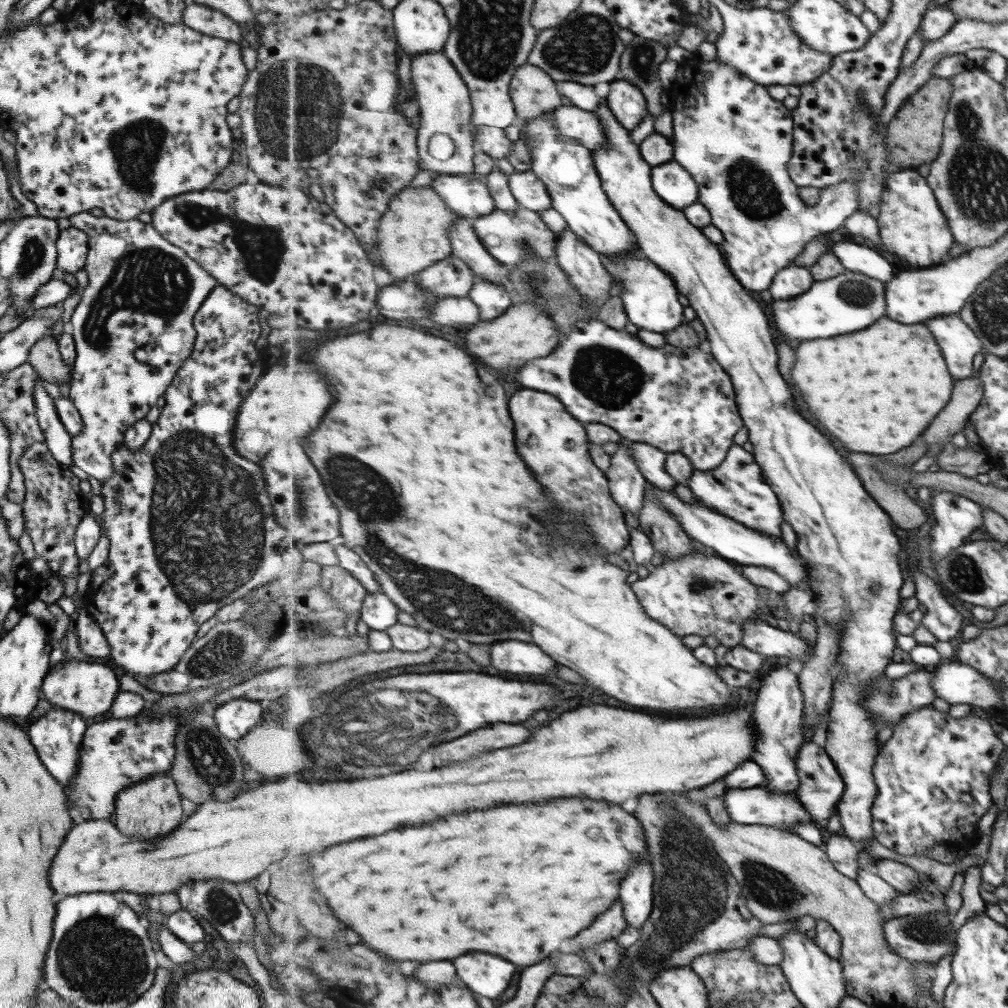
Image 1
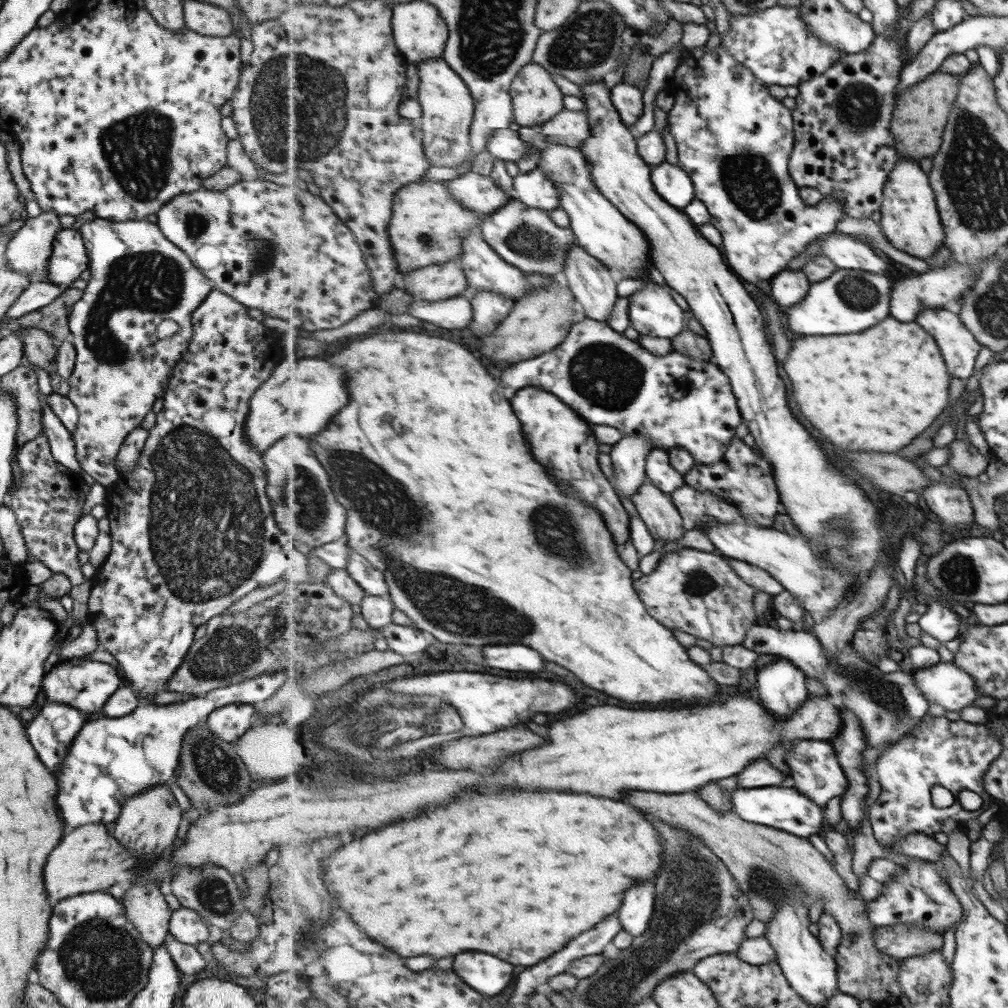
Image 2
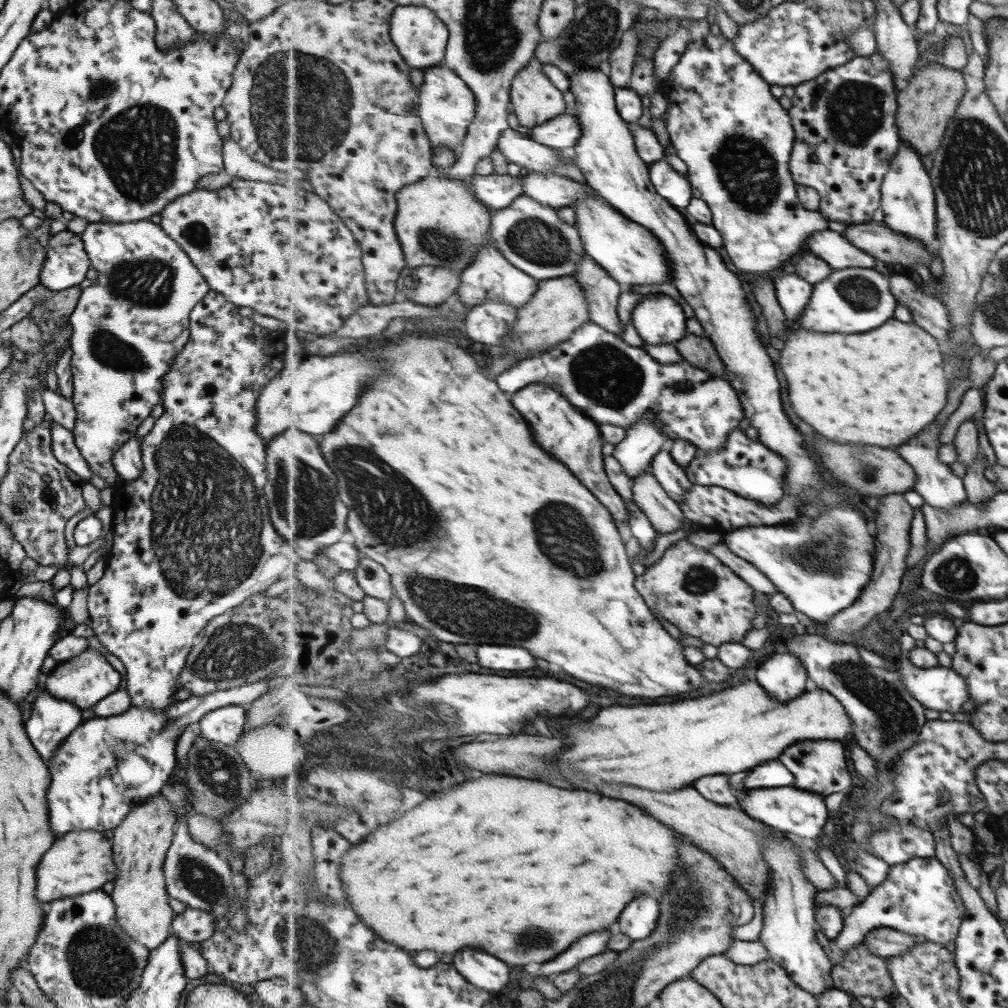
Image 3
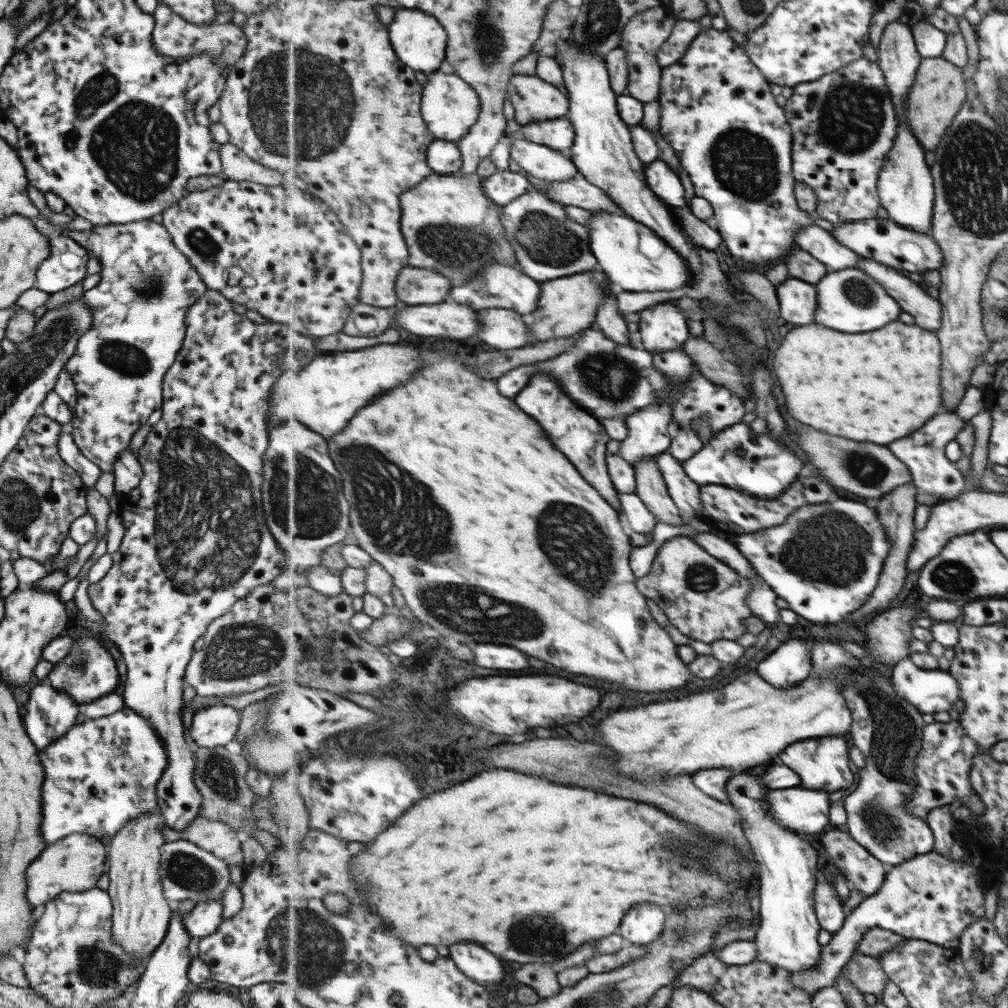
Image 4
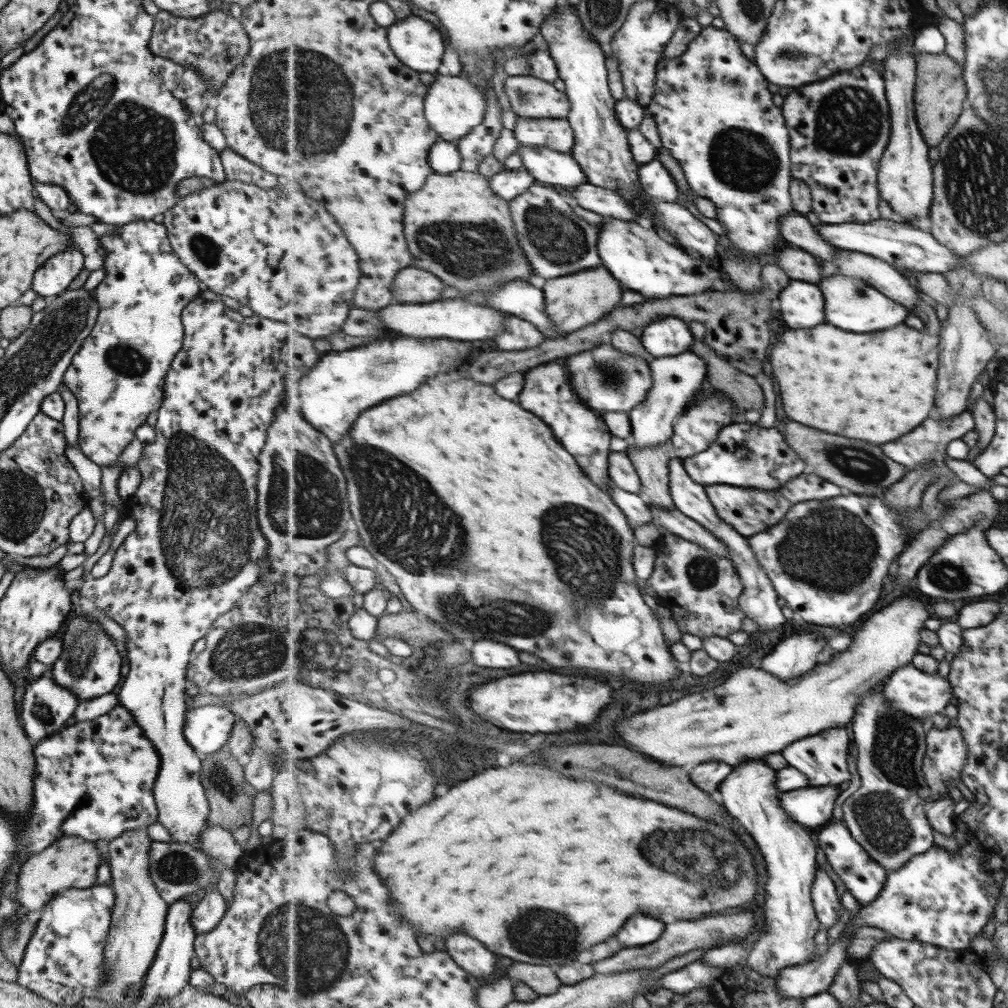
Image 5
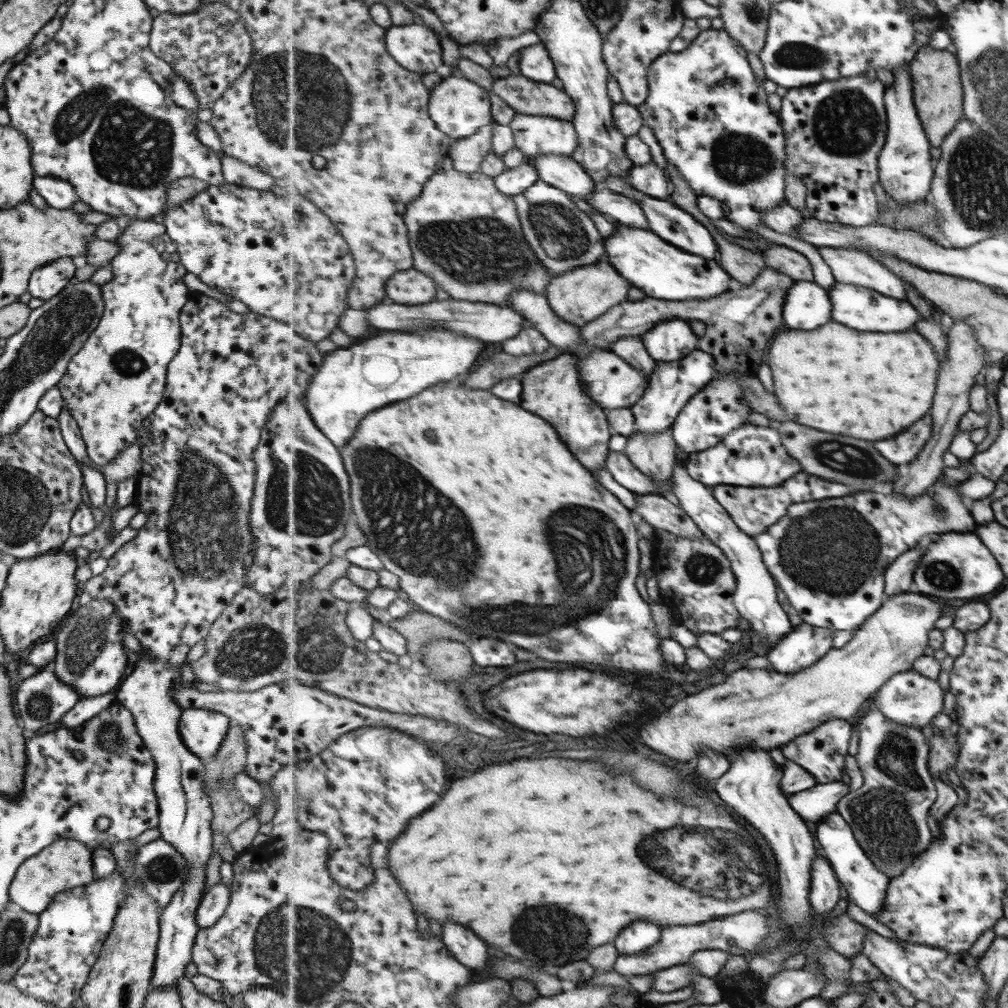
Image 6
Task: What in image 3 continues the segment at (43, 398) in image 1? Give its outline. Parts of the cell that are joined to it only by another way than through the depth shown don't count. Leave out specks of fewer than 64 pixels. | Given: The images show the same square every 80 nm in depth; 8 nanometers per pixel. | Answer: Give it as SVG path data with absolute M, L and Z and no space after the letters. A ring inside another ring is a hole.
M45 414L44 418L52 422L50 424L50 443L53 456L79 478L82 478L84 482L87 482L93 475L92 470L74 445L71 431L59 426L54 420L50 420L48 414Z

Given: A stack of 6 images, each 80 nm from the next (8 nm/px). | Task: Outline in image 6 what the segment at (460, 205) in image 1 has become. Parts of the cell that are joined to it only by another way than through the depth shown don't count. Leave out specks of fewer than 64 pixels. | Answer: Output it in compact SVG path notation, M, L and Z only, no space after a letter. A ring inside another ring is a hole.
M525 160L524 164L511 168L495 177L496 185L501 192L515 198L518 194L529 190L539 180L537 168Z

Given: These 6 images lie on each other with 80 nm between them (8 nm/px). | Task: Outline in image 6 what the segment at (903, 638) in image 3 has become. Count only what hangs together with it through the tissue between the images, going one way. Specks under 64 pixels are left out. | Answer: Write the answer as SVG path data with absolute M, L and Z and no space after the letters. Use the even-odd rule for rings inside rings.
M915 670L899 672L891 680L887 680L879 692L872 698L872 703L887 719L907 726L923 728L933 722L937 714L943 713L945 690L939 686L937 680L927 678Z

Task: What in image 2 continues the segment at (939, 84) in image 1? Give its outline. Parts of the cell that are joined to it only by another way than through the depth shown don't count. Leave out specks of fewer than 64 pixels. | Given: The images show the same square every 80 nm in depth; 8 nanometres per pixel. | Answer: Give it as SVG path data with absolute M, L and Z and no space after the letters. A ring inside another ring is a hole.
M941 70L930 74L925 80L899 93L891 123L891 132L895 136L897 154L900 158L915 156L915 160L937 154L942 149L943 136L947 122L951 117L951 108L958 96L961 75Z

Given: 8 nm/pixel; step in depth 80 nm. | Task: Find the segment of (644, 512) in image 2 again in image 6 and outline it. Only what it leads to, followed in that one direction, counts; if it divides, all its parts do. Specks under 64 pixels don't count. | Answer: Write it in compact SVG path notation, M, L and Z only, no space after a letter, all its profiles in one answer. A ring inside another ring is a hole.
M637 431L627 438L624 449L641 472L650 476L656 483L662 484L662 490L657 494L667 497L675 504L677 495L671 490L666 490L664 484L674 476L677 448L678 442L672 432L647 434Z

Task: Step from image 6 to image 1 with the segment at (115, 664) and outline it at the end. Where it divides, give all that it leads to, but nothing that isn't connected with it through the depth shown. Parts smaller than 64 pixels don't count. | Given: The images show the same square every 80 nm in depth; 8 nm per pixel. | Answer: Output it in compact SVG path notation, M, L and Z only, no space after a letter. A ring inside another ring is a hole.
M64 659L52 664L43 676L40 694L51 706L73 712L83 719L103 715L109 711L119 692L119 680L113 670L103 663L90 663L75 659Z

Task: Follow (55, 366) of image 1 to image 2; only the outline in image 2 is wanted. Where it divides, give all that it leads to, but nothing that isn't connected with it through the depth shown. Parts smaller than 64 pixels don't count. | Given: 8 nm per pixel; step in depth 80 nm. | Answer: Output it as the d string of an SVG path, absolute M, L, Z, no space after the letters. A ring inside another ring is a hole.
M21 327L20 339L22 342L21 350L23 356L40 369L49 373L55 373L55 355L54 343L49 334L35 327Z

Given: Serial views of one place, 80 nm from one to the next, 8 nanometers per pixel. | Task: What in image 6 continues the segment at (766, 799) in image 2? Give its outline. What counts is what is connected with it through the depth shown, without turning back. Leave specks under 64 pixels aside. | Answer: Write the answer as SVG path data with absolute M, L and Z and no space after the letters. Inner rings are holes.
M842 781L821 784L789 795L792 807L806 820L817 824L829 813L838 810L839 801L847 796L851 788Z

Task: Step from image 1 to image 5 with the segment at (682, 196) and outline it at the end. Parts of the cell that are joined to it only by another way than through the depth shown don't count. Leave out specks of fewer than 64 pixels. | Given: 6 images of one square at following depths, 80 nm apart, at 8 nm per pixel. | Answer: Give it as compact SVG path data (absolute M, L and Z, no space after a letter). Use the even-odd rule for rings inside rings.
M653 160L642 166L642 189L656 201L679 203L680 190L666 166L659 160Z

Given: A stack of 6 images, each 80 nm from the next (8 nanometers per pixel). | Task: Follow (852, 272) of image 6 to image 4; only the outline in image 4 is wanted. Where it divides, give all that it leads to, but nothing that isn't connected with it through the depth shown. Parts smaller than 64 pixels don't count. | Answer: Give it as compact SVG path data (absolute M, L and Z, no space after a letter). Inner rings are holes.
M863 257L856 266L872 276L880 286L887 288L887 292L903 304L903 310L917 316L917 324L938 332L942 325L942 303L929 296L923 283L913 282L911 278L899 274L894 267L887 266L875 259Z

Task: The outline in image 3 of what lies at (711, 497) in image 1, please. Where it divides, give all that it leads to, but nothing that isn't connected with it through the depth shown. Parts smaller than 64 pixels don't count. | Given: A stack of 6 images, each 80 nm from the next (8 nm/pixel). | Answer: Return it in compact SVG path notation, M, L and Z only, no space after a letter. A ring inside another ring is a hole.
M737 427L726 440L720 451L697 455L685 468L688 479L694 485L723 487L737 495L770 507L777 504L785 495L786 474L789 461L772 451L759 438L751 440L745 431Z

